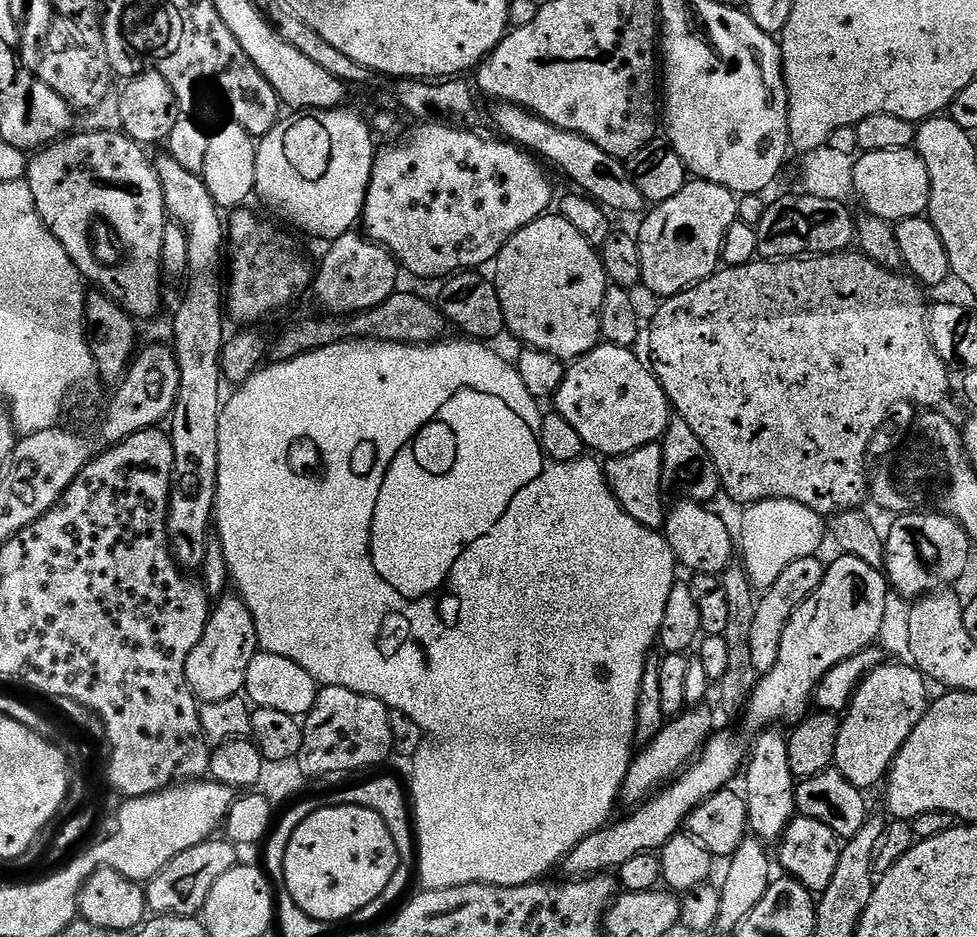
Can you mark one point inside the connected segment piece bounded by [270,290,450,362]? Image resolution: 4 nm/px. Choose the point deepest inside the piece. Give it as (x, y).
(403, 318)

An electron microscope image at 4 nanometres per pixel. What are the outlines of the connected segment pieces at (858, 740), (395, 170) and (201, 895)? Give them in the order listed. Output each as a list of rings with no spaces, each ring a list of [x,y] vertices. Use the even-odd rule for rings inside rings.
[[[881,663],[879,668],[869,672],[860,681],[860,687],[852,695],[852,703],[848,705],[848,711],[843,713],[840,720],[840,733],[838,734],[838,746],[836,747],[836,758],[834,767],[837,772],[847,778],[855,788],[869,790],[876,783],[887,777],[894,758],[902,750],[906,738],[918,726],[918,722],[924,717],[928,709],[930,695],[928,696],[929,681],[911,663],[888,664]]]
[[[417,123],[416,129],[409,134],[408,140],[401,144],[388,144],[381,147],[376,154],[376,161],[370,174],[370,186],[366,190],[366,202],[364,203],[364,215],[362,217],[362,232],[375,244],[380,244],[386,251],[396,259],[399,267],[405,273],[417,276],[420,280],[436,280],[451,277],[465,270],[483,269],[483,264],[491,265],[506,246],[506,242],[518,230],[522,230],[530,222],[545,215],[548,204],[548,195],[552,192],[552,184],[548,181],[545,165],[531,152],[508,143],[503,138],[496,140],[483,140],[476,130],[467,127],[453,128],[451,124],[422,124]]]
[[[227,838],[203,840],[198,846],[178,854],[147,885],[148,910],[157,916],[194,916],[203,909],[214,882],[226,874],[226,870],[237,867],[237,845]]]

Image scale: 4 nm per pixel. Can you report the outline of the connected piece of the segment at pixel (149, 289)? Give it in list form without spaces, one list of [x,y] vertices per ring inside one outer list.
[[[87,130],[77,131],[75,134],[69,135],[67,138],[61,139],[59,142],[48,145],[47,148],[37,151],[35,155],[29,159],[28,175],[26,182],[30,186],[30,194],[34,194],[34,202],[38,214],[43,218],[46,227],[54,234],[54,238],[58,238],[58,242],[62,246],[62,250],[66,250],[66,254],[74,262],[74,266],[79,270],[80,275],[84,277],[89,285],[95,286],[104,295],[113,300],[115,304],[120,305],[129,316],[137,321],[148,320],[151,316],[156,316],[160,312],[160,276],[162,277],[162,234],[164,228],[170,222],[168,211],[166,210],[166,202],[162,194],[162,186],[159,180],[154,178],[154,160],[148,157],[145,145],[137,144],[123,131],[118,132],[89,132]]]

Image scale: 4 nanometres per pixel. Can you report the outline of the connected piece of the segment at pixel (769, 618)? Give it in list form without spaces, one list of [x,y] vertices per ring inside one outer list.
[[[819,555],[810,558],[798,558],[798,562],[790,562],[782,574],[774,582],[774,586],[763,589],[762,595],[756,602],[754,626],[750,626],[750,659],[754,661],[754,670],[763,674],[774,670],[774,662],[778,662],[778,646],[782,646],[782,634],[790,622],[790,618],[822,586],[822,578],[826,567],[825,561],[820,561]]]

